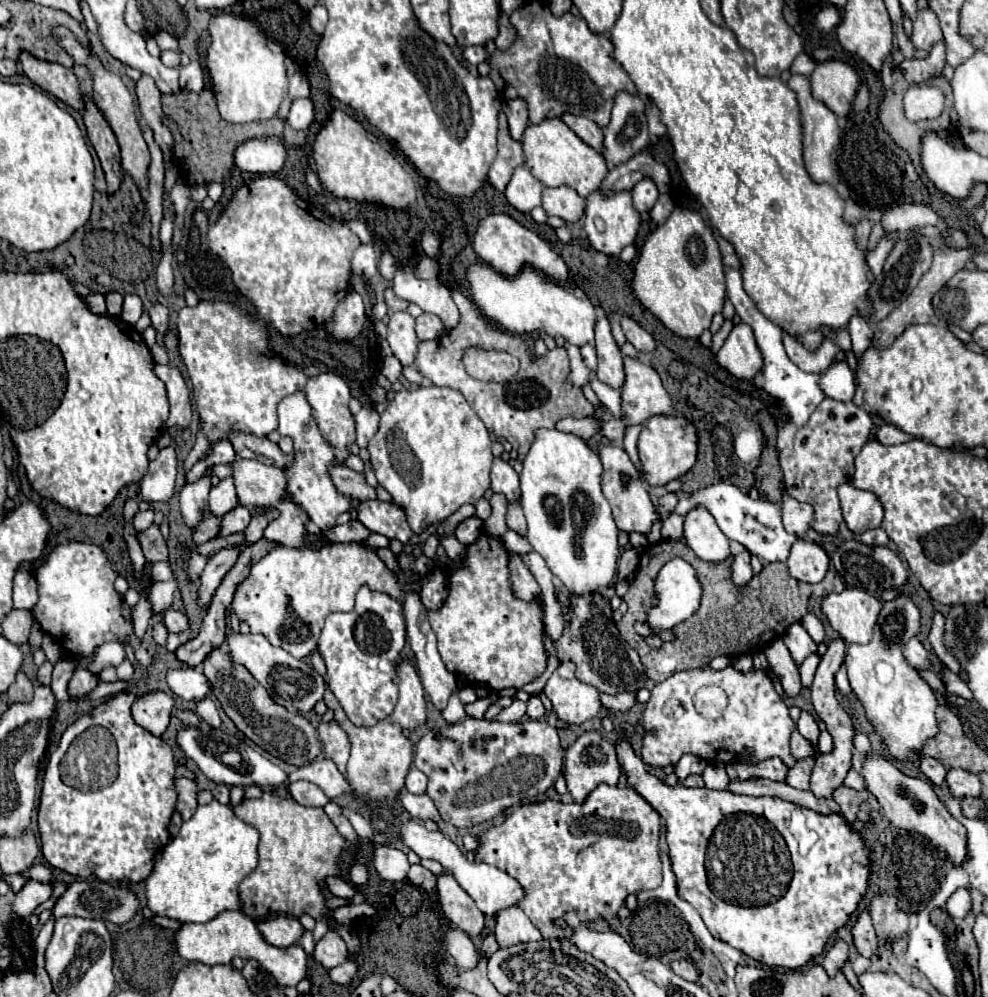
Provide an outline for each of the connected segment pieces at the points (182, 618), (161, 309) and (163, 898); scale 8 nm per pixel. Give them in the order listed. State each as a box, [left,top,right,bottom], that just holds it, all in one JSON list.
[[163,608,189,632],[149,302,169,332],[147,800,259,922]]

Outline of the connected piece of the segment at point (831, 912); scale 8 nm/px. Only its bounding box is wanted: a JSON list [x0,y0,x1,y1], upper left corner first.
[617,730,869,968]

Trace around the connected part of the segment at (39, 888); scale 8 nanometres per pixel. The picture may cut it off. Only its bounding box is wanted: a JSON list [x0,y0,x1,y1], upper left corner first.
[11,880,51,918]

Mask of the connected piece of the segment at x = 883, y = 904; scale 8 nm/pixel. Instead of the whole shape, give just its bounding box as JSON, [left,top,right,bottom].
[869,894,909,942]

